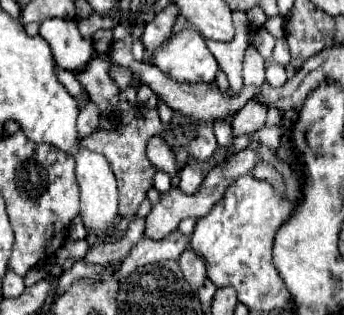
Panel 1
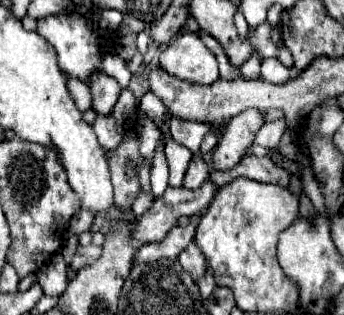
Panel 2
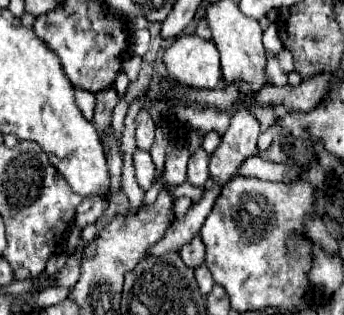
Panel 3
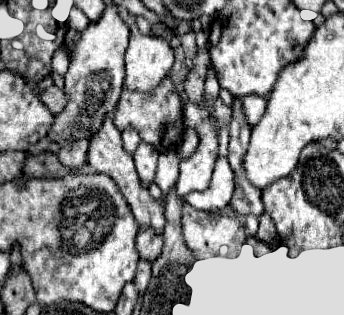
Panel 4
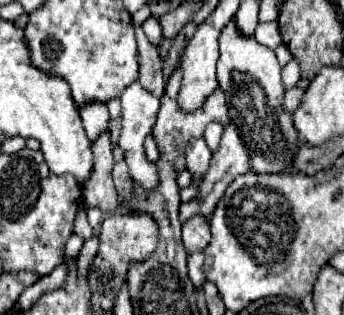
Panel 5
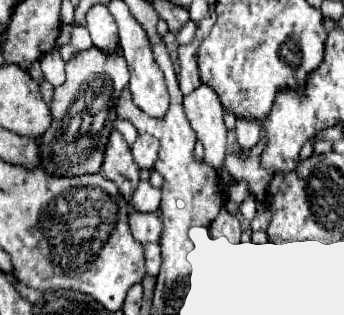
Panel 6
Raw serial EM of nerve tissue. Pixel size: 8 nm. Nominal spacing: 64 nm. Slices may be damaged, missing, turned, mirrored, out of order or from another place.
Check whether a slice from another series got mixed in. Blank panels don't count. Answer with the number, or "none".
none

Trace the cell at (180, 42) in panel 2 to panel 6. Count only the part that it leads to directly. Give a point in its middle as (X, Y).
(146, 84)

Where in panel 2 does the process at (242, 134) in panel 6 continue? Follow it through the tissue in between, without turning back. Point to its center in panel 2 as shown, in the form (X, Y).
(79, 91)

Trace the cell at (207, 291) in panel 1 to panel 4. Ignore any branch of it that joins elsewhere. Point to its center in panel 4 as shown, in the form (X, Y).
(144, 268)

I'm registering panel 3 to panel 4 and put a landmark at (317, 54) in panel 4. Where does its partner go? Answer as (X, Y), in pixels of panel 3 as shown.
(26, 54)

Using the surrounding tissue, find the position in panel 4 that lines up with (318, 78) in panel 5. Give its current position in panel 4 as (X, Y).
(25, 78)

